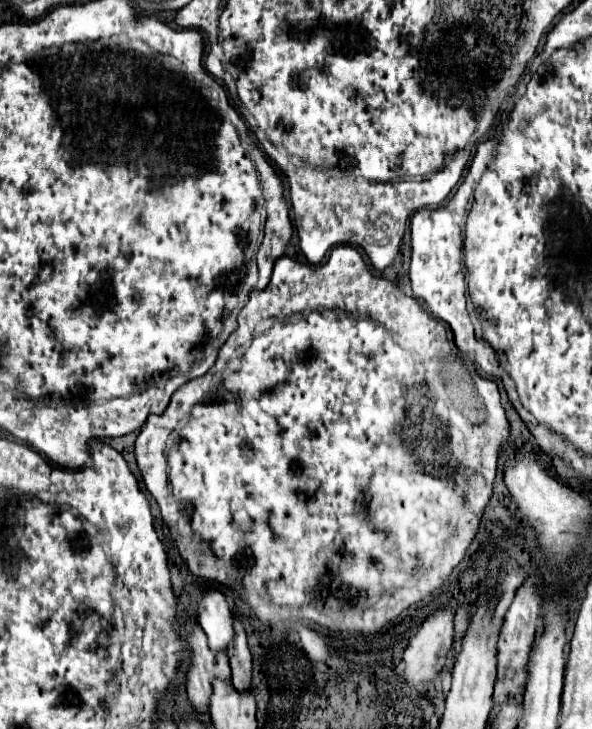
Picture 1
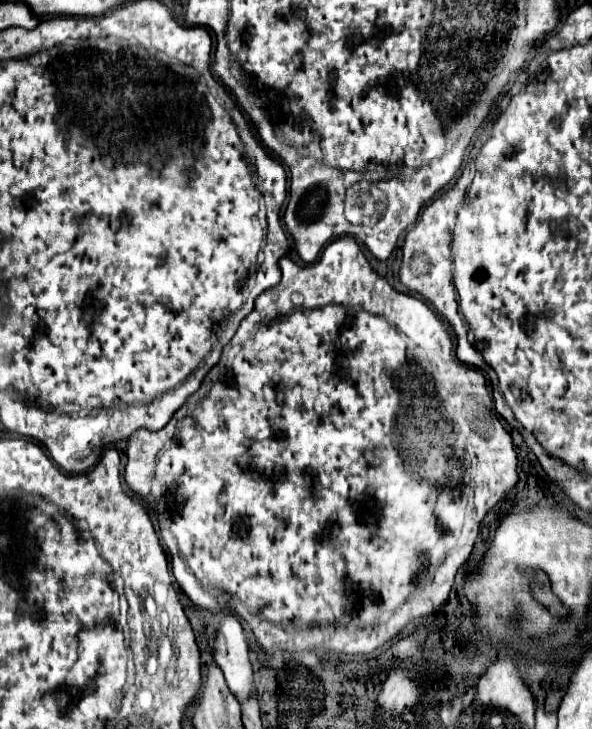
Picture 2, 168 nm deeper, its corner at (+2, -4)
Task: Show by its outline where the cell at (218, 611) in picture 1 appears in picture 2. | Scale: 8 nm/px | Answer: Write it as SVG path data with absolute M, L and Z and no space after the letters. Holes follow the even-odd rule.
M232 615L222 617L214 643L214 659L238 703L248 701L256 693L254 671L248 657L248 643L244 639L242 625Z

